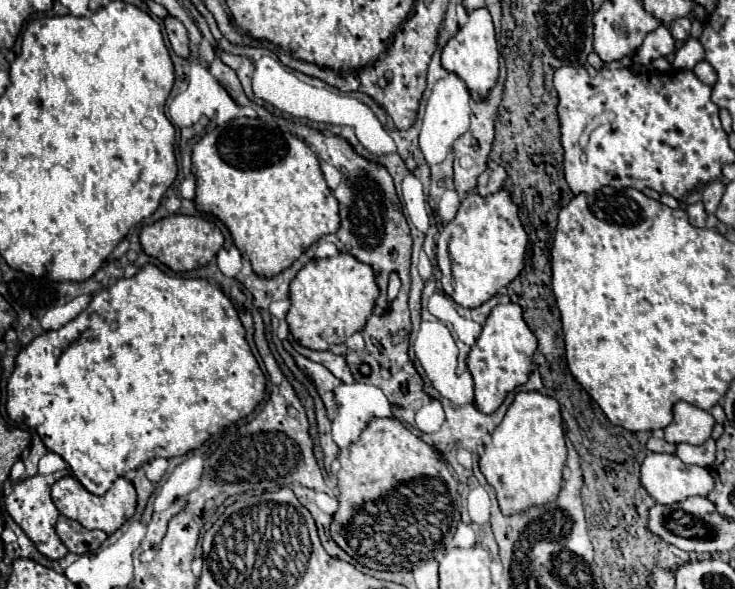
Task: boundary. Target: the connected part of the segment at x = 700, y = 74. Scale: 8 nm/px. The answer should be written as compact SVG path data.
M700 61L696 67L694 67L694 73L696 73L696 77L702 81L702 83L706 83L706 85L714 85L716 83L716 71L714 71L714 67L710 65L710 63L706 63L706 61Z

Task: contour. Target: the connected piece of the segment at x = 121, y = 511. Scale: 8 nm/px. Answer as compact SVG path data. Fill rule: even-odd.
M62 477L58 479L54 485L52 485L52 501L54 505L58 507L58 511L62 515L66 515L68 519L74 519L78 521L82 527L86 529L100 529L100 531L106 531L108 535L114 533L116 529L120 529L128 519L132 519L132 515L136 513L136 489L134 485L124 479L124 477L118 477L112 487L96 497L92 495L90 491L84 489L84 485L76 479L76 477Z

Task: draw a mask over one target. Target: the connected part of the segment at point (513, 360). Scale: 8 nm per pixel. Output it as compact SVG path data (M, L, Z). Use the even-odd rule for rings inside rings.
M516 303L496 305L484 323L482 335L478 337L468 355L468 369L474 377L474 391L476 391L474 401L482 413L494 413L502 405L508 391L528 381L534 351L536 351L536 337L528 329L520 305Z

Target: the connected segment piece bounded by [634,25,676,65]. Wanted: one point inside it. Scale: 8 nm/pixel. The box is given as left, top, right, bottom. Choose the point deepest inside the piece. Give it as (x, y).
(659, 43)

